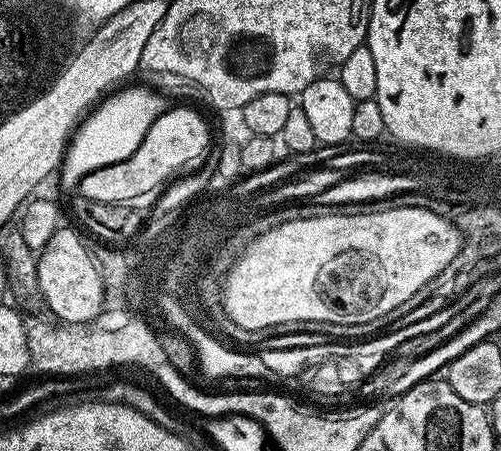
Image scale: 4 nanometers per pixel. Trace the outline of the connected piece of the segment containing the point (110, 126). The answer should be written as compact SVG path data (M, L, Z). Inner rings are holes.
M128 87L106 96L74 132L57 177L62 192L78 190L87 173L126 160L135 153L151 125L168 110L169 101L157 92L147 87Z

